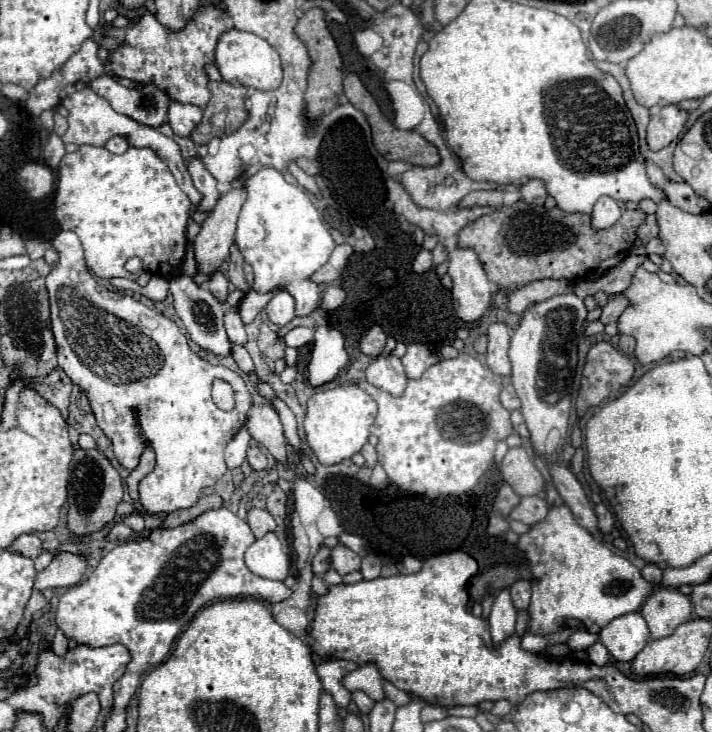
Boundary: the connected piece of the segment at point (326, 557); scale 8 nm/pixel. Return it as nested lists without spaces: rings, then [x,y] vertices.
[[[322,546],[318,550],[318,554],[312,558],[312,570],[314,570],[314,574],[322,576],[322,574],[326,574],[328,566],[330,566],[330,548]]]

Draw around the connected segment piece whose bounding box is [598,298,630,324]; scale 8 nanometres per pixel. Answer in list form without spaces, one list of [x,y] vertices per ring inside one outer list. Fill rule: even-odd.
[[[614,298],[610,300],[604,308],[602,308],[602,314],[600,314],[600,322],[602,324],[610,324],[610,322],[616,322],[616,318],[622,314],[622,310],[628,306],[630,302],[626,298]]]

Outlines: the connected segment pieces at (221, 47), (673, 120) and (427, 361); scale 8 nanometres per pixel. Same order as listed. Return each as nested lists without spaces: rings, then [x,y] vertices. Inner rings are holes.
[[[232,28],[220,36],[220,40],[216,44],[216,66],[222,74],[222,80],[226,80],[230,84],[242,84],[246,88],[246,102],[244,102],[246,112],[250,110],[250,96],[256,90],[272,92],[282,82],[282,66],[280,66],[278,52],[260,36],[240,32],[236,28]]]
[[[676,104],[664,106],[656,118],[654,116],[650,118],[648,124],[646,140],[650,150],[662,150],[672,140],[676,140],[682,134],[686,120],[688,120],[688,112],[684,112]]]
[[[408,344],[406,354],[400,358],[408,378],[420,378],[424,374],[424,370],[434,366],[438,360],[440,358],[422,344]]]

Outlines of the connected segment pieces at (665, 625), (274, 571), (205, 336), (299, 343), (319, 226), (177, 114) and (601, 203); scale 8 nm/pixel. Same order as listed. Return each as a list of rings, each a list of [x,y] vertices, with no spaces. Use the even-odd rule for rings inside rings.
[[[658,588],[642,606],[642,616],[648,624],[652,640],[670,636],[680,624],[690,620],[690,612],[690,600],[674,588]]]
[[[268,532],[264,538],[256,540],[246,550],[246,566],[262,578],[268,580],[284,580],[290,572],[290,560],[288,554],[282,550],[280,540],[274,532]]]
[[[170,280],[170,292],[174,296],[174,308],[184,328],[190,334],[190,340],[200,348],[208,350],[214,356],[230,356],[232,342],[224,330],[224,304],[218,302],[204,286],[194,284],[192,280]]]
[[[294,328],[290,330],[286,336],[284,336],[284,342],[286,346],[292,346],[292,348],[302,348],[304,344],[310,344],[314,338],[314,330],[312,328]]]
[[[260,168],[246,180],[246,202],[238,216],[236,244],[244,260],[254,268],[256,292],[270,292],[282,286],[296,300],[296,316],[308,316],[318,308],[318,284],[310,276],[328,262],[336,242],[318,218],[310,196],[302,188],[286,182],[282,172]]]
[[[172,102],[168,108],[168,124],[174,130],[174,134],[182,138],[190,136],[200,120],[202,120],[202,110],[196,106]]]
[[[602,196],[592,210],[592,228],[602,230],[602,228],[610,228],[618,222],[618,218],[622,216],[622,210],[618,206],[618,202],[614,202],[610,196]]]

